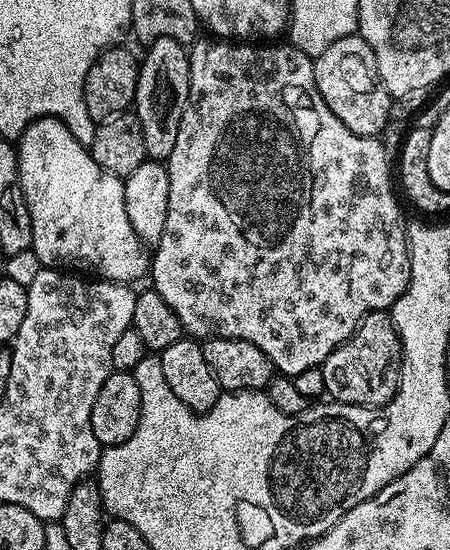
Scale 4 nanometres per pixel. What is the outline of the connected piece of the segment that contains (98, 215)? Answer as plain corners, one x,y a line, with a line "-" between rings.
39,118
31,122
20,133
16,163
32,221
32,250
38,256
41,267
71,268
76,272
93,270
97,279
125,284
136,284
143,274
145,277
149,273
149,251
138,240
134,228
130,228
130,219
126,216
122,179
103,170
93,160
91,149
74,140
64,122
58,118

